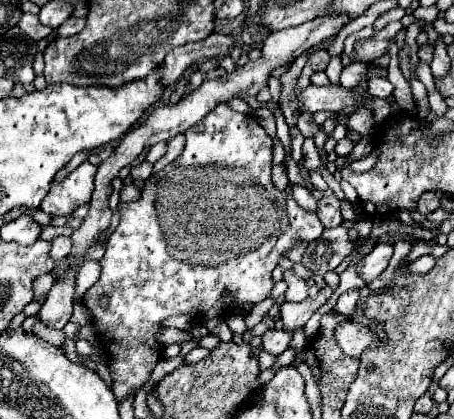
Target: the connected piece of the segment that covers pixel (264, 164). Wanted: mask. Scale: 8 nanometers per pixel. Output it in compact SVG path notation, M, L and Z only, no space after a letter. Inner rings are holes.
M218 105L212 113L208 113L208 117L204 117L200 121L200 125L194 125L190 127L186 133L186 147L182 151L180 157L176 157L170 165L166 165L162 171L150 175L146 181L144 181L144 187L142 187L142 195L140 199L136 201L130 201L130 203L120 203L118 205L118 213L120 213L120 223L116 227L116 231L110 235L110 239L106 241L106 253L104 257L100 259L100 265L102 265L102 275L100 279L86 291L82 303L90 309L92 313L92 323L96 325L98 333L100 333L100 339L106 347L106 351L110 353L110 361L112 361L112 367L110 367L110 373L112 373L112 379L114 379L114 395L118 401L122 401L130 391L134 389L140 389L146 381L148 381L148 375L152 373L152 369L156 367L158 359L162 359L162 347L158 345L156 341L156 333L160 331L160 323L166 319L166 317L172 317L172 315L190 315L190 317L214 317L214 315L220 315L222 311L220 305L230 307L230 305L236 305L236 303L258 303L258 301L264 301L268 297L268 293L272 291L274 287L274 281L272 281L272 269L278 265L280 259L284 259L286 251L296 247L298 243L302 241L314 241L320 237L320 233L324 231L324 225L322 221L318 219L316 213L308 213L304 211L302 207L296 205L294 197L284 193L284 191L278 191L274 185L272 185L272 177L270 177L270 171L272 171L272 151L274 151L274 139L270 139L270 135L264 131L264 127L256 121L256 117L252 115L244 115L244 113L238 113L234 111L230 105ZM228 291L230 293L230 301L228 303L222 303L222 293ZM102 295L110 295L110 307L108 309L102 309L100 307L100 297Z

